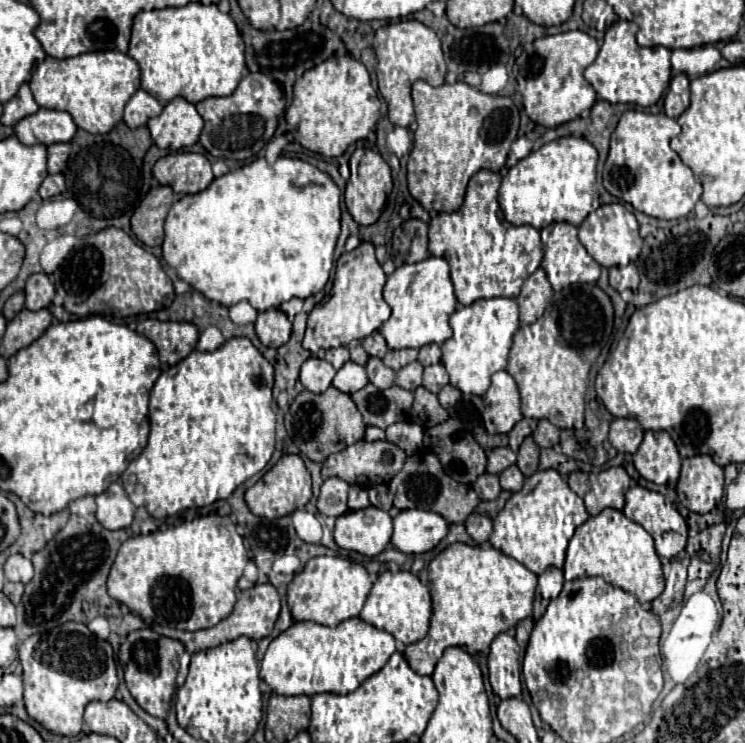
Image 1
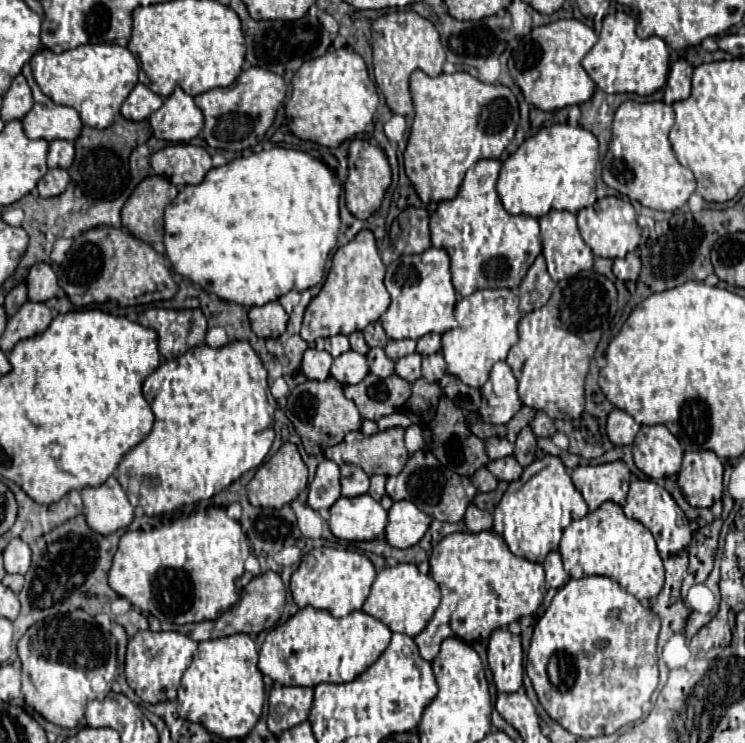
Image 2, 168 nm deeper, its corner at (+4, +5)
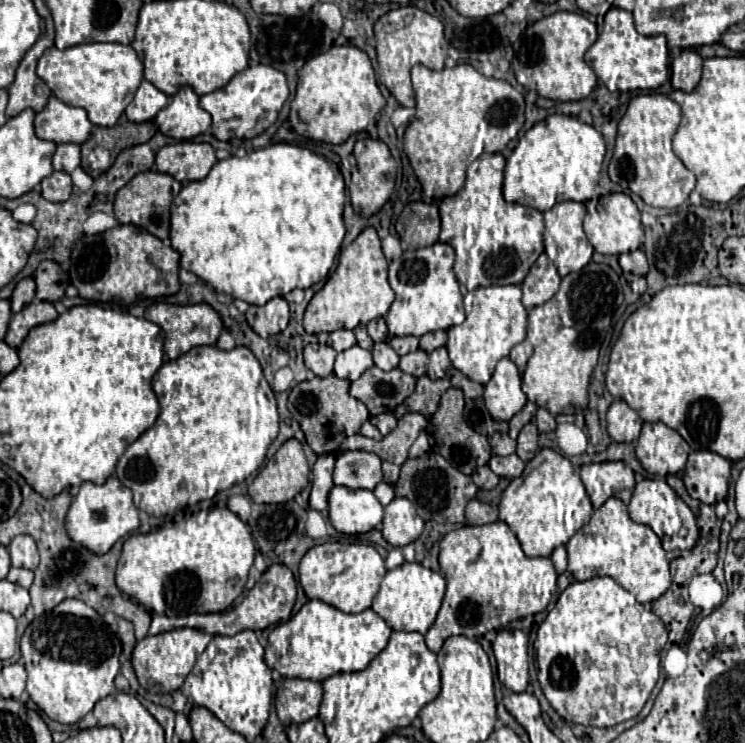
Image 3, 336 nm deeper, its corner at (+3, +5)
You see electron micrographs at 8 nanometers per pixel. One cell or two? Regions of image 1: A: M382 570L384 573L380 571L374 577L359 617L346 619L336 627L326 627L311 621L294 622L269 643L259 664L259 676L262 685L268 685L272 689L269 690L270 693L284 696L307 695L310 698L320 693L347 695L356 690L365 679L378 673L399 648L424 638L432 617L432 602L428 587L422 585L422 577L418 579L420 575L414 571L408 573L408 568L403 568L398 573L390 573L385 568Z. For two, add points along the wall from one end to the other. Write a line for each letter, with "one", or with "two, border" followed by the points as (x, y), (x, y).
A: two, border (359, 618), (377, 628), (385, 630), (396, 641), (398, 648)

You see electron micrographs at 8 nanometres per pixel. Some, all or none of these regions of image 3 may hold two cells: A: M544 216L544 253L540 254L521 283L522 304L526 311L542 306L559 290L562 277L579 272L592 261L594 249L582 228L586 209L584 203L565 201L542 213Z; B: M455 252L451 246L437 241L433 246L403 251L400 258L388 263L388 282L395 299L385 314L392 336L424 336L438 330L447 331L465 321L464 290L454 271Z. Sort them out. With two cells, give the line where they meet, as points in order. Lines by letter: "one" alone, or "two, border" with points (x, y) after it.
A: two, border (544, 252), (554, 264), (557, 273), (561, 277)
B: one

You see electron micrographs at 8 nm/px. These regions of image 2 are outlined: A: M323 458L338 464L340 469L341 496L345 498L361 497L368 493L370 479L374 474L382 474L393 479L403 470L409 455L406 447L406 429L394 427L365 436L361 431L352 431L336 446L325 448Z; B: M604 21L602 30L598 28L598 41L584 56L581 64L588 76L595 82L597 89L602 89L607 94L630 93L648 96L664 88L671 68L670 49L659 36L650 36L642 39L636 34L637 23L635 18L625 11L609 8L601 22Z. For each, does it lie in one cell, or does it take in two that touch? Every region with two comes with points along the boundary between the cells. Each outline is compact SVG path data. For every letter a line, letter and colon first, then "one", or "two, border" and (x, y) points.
A: two, border (339, 467), (344, 462), (358, 465), (370, 477)
B: one

